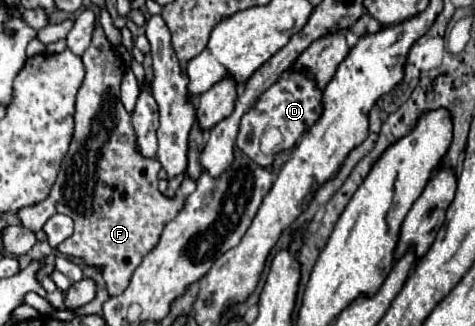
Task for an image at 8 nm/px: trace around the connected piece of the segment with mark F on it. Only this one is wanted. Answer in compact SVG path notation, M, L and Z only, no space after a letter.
M97 25L93 41L83 53L83 65L87 73L77 93L75 133L57 183L49 197L37 205L21 207L17 217L23 227L37 233L53 215L69 215L75 221L75 233L59 251L83 257L89 265L101 265L109 295L121 295L137 265L157 245L163 227L177 215L185 197L193 193L195 181L185 179L173 199L159 193L157 173L161 165L155 159L145 159L139 151L131 115L119 99L125 63L107 41L101 25Z

